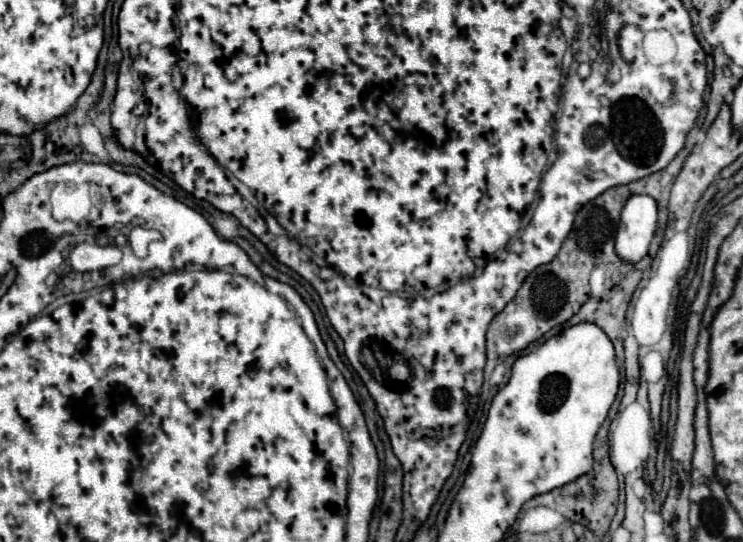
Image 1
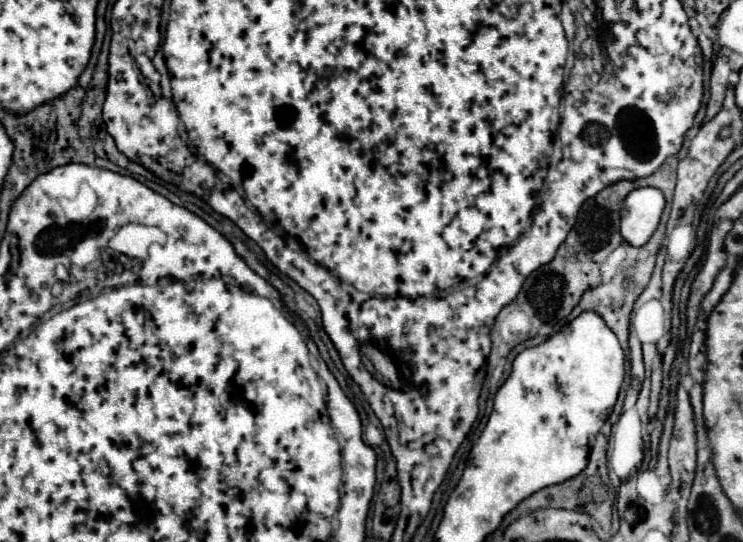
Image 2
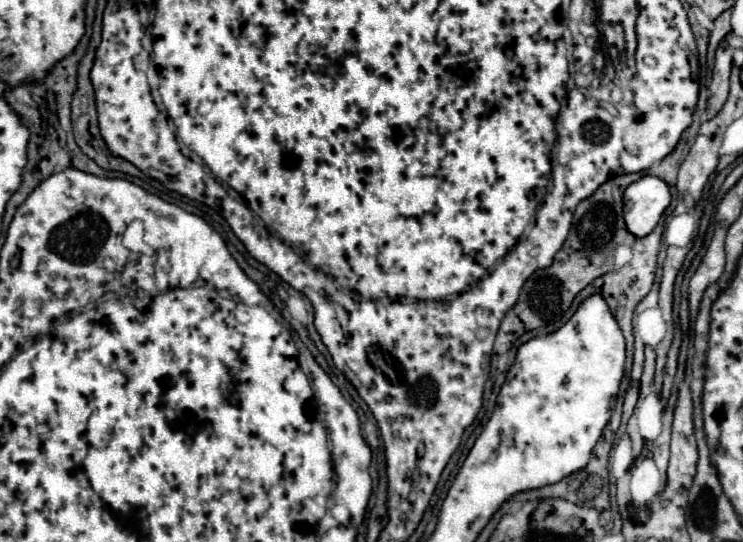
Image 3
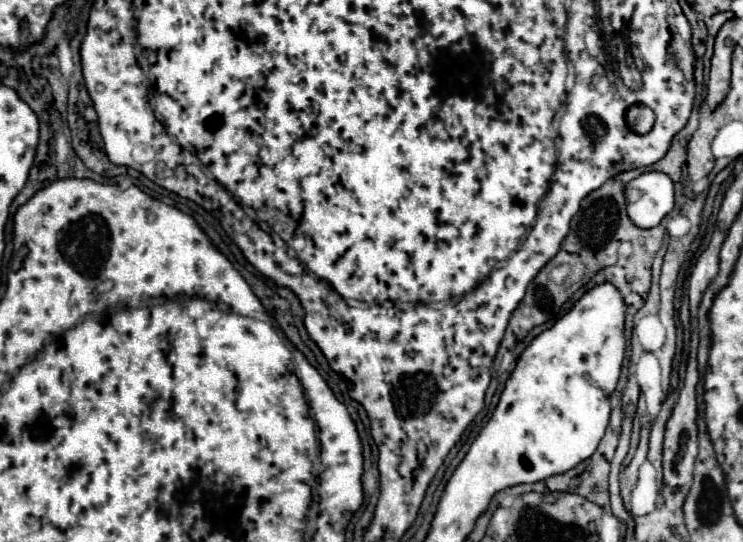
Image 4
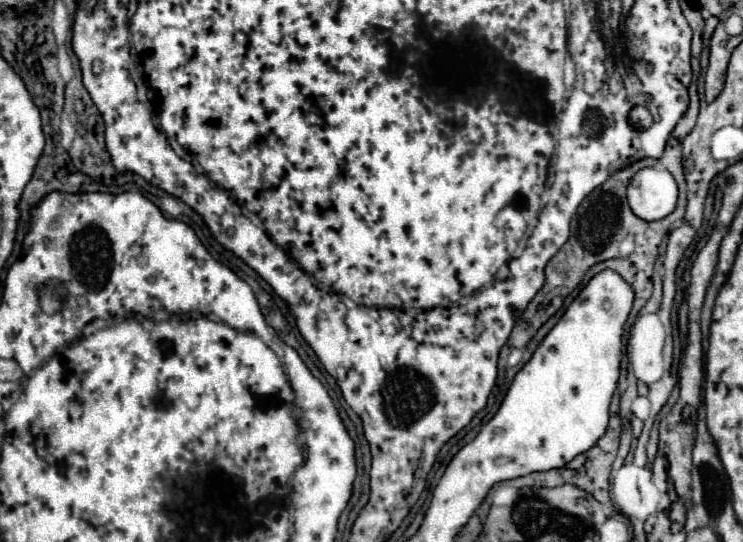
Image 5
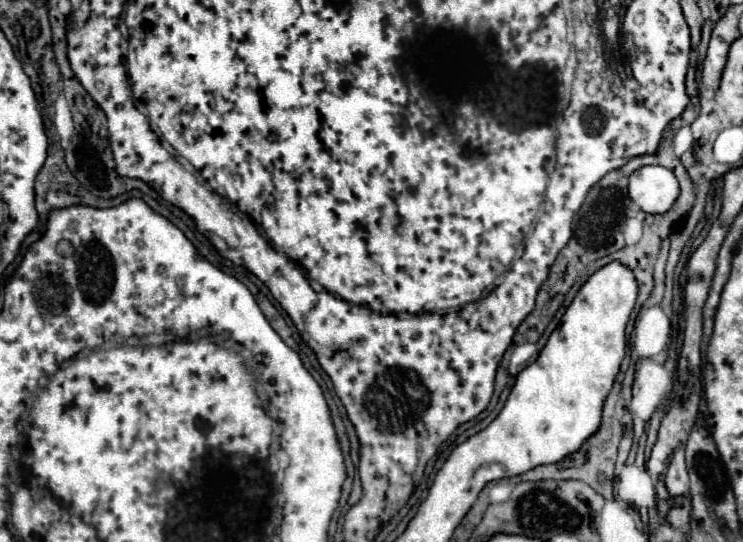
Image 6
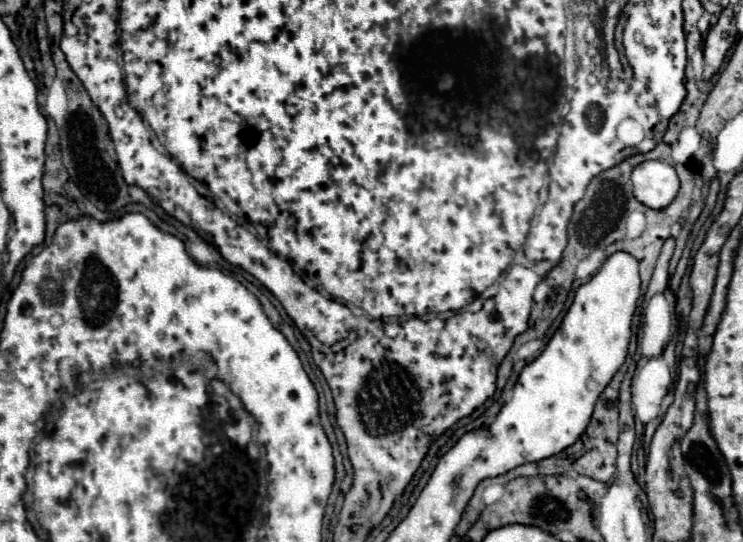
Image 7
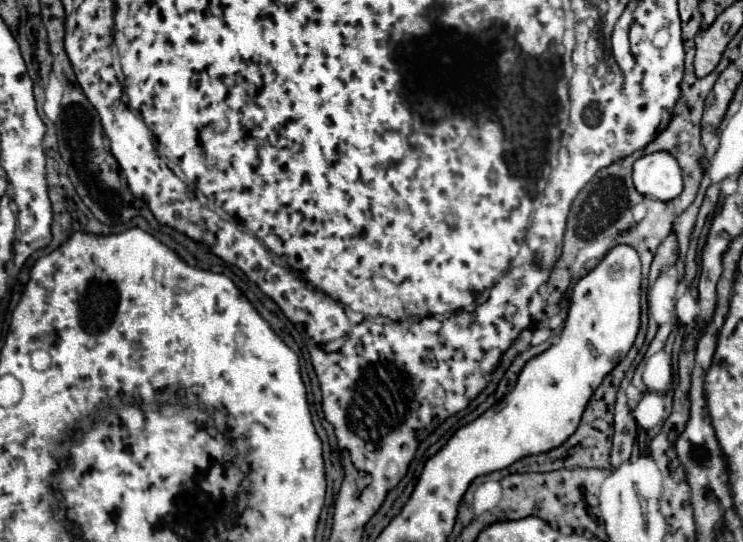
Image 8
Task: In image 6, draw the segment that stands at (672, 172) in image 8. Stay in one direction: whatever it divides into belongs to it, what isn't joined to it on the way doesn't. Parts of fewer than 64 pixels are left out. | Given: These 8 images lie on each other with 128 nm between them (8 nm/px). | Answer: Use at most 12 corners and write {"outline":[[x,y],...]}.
{"outline":[[664,166],[630,176],[630,198],[646,214],[664,214],[680,194]]}

